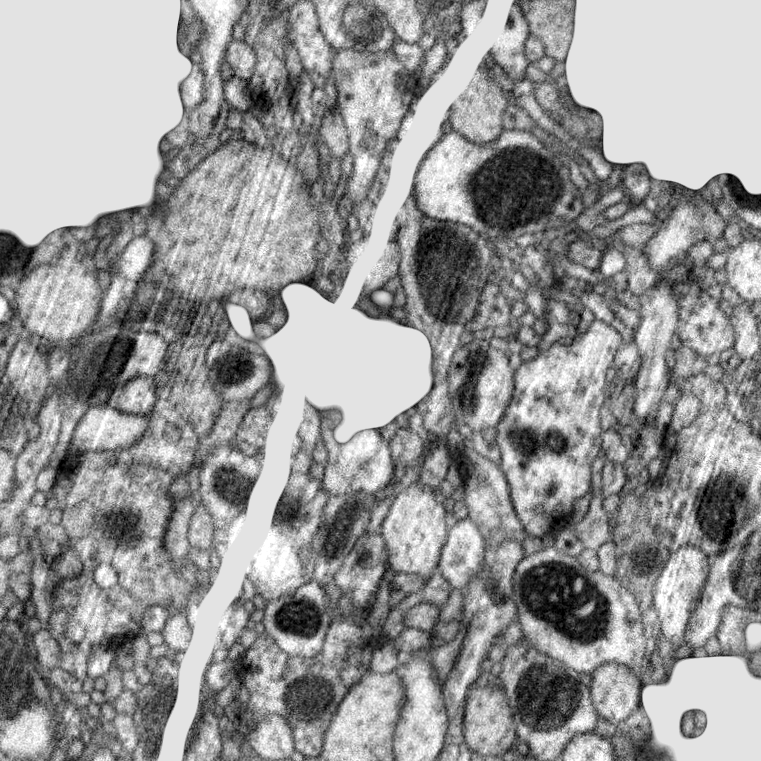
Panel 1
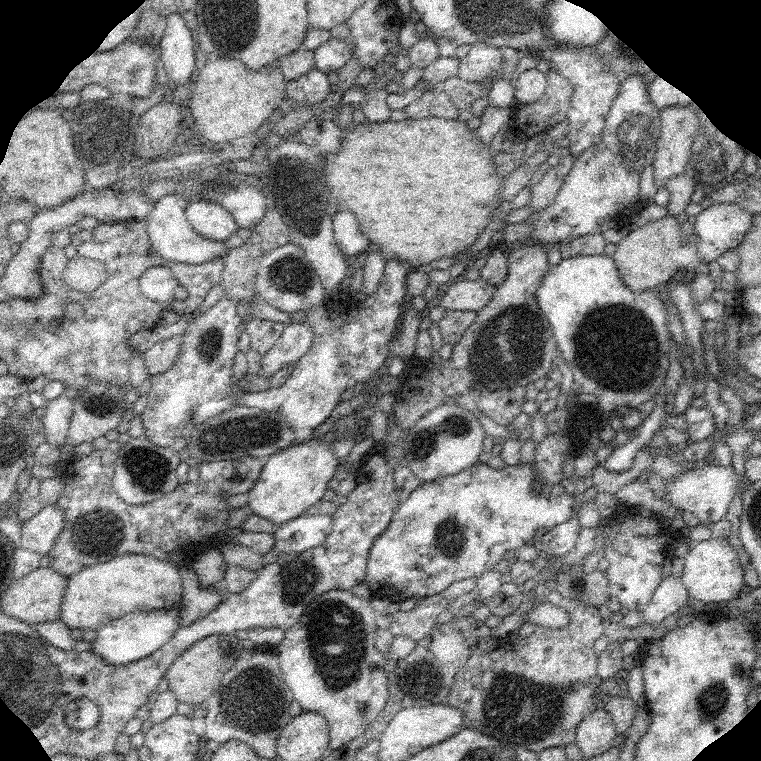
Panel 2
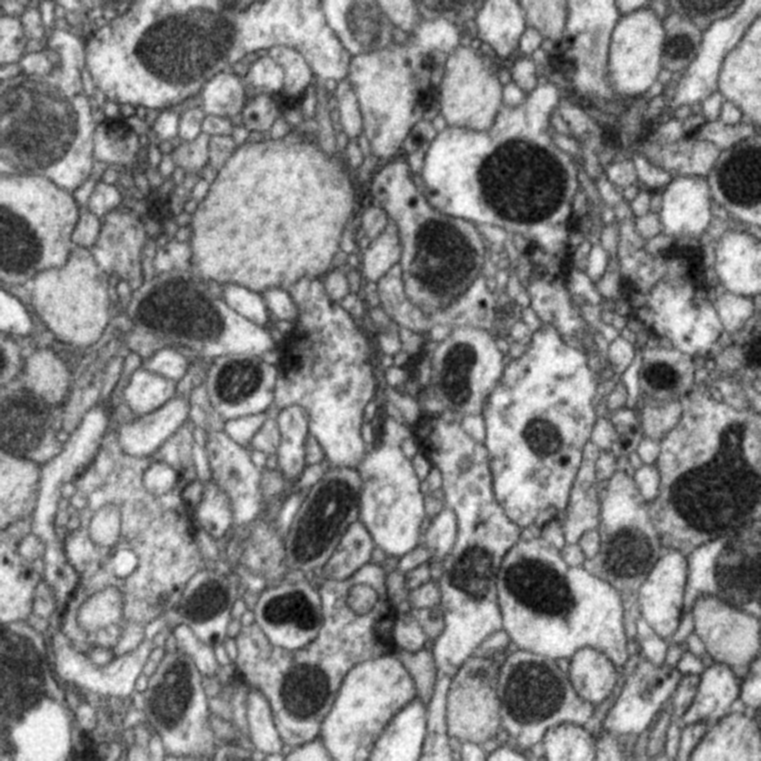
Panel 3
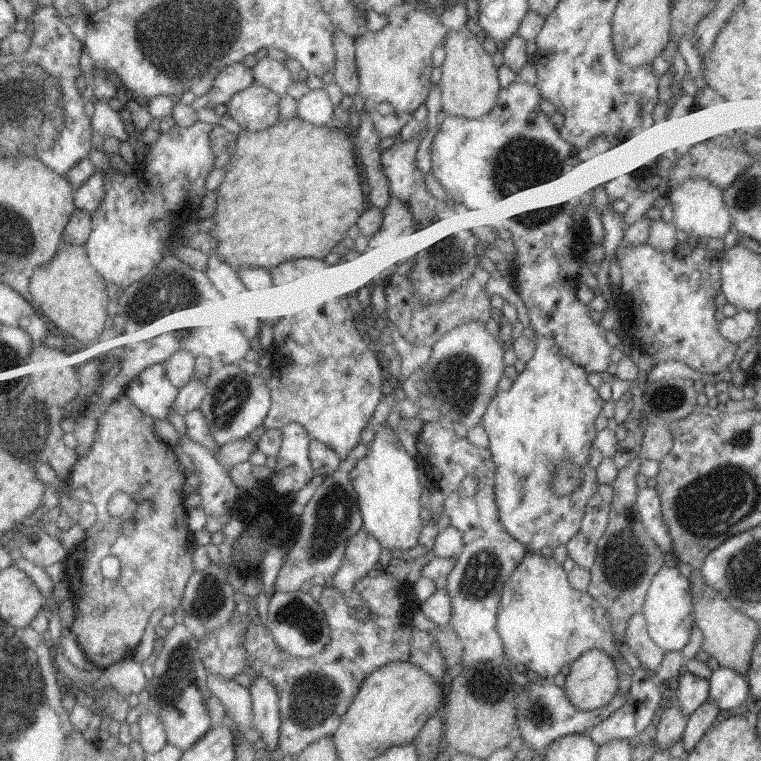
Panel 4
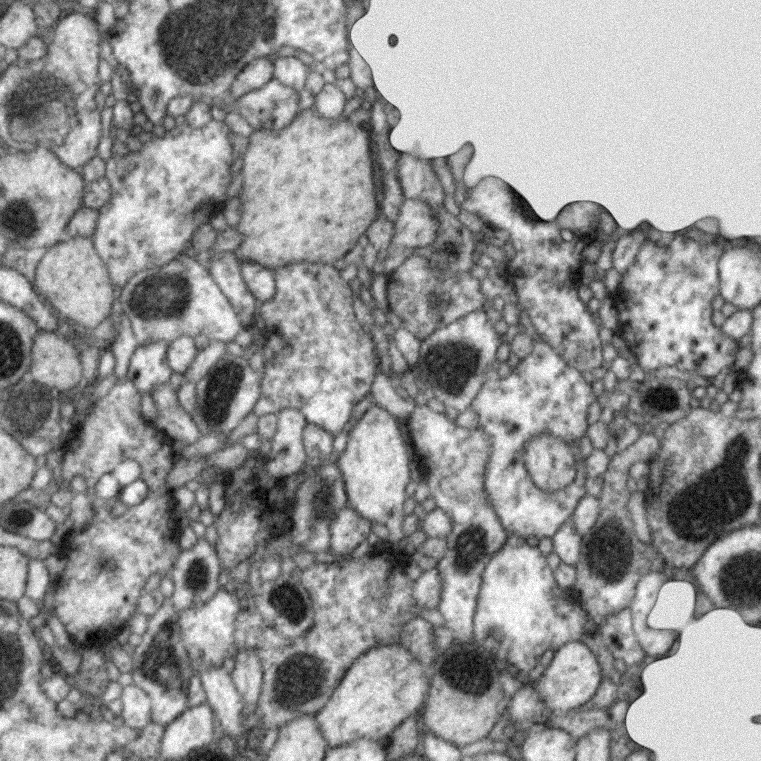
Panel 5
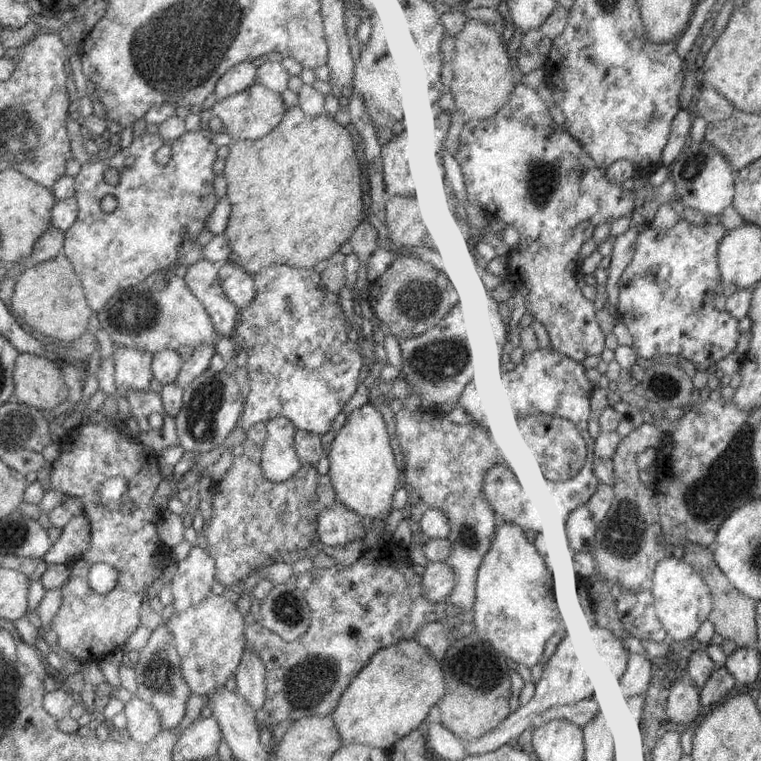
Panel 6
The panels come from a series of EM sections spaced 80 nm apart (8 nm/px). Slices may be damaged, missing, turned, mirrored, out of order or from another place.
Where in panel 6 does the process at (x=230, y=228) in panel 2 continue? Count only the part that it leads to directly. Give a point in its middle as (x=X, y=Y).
(x=134, y=368)

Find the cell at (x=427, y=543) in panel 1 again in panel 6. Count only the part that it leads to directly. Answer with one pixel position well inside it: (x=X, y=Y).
(x=363, y=472)

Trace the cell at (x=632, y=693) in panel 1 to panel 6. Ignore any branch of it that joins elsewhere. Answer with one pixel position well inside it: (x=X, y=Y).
(x=574, y=672)

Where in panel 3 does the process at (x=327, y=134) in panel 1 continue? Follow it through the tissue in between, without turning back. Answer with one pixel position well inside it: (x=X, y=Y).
(x=349, y=115)

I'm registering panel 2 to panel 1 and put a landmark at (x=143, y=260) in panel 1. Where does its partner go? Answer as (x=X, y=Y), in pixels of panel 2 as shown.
(x=314, y=136)

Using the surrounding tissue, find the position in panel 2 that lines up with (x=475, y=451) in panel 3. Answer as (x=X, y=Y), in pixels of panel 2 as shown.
(x=392, y=498)

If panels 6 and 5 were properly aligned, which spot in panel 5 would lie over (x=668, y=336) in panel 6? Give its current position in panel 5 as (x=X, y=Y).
(x=666, y=350)

